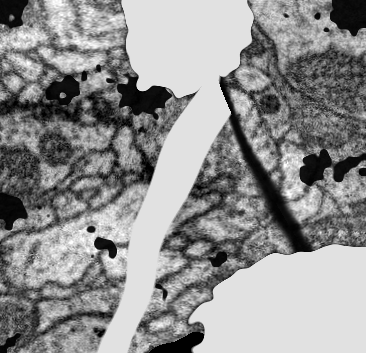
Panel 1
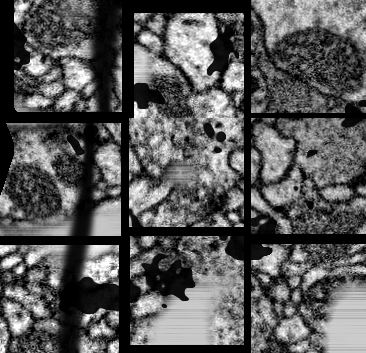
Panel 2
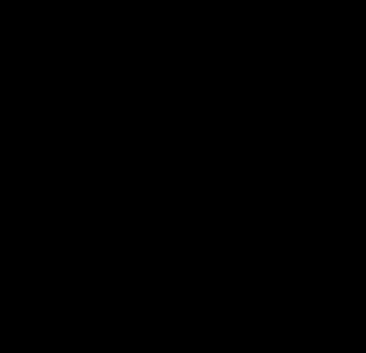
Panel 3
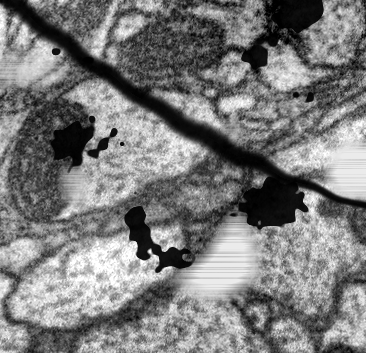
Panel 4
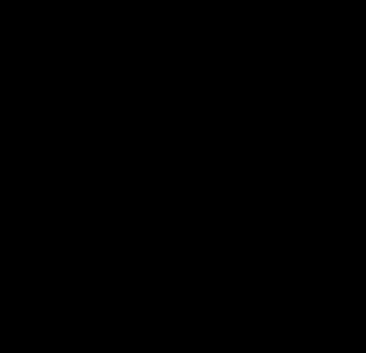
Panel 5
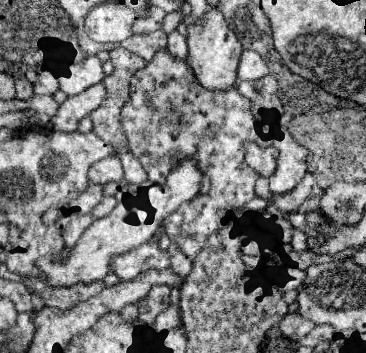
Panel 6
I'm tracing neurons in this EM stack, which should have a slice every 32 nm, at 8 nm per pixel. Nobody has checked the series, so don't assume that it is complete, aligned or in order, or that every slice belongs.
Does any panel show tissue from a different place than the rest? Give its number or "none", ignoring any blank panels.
4

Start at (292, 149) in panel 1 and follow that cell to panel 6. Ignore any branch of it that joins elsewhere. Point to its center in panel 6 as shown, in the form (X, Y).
(292, 158)

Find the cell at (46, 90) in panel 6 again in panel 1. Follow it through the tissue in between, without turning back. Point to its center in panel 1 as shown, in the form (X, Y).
(29, 69)

